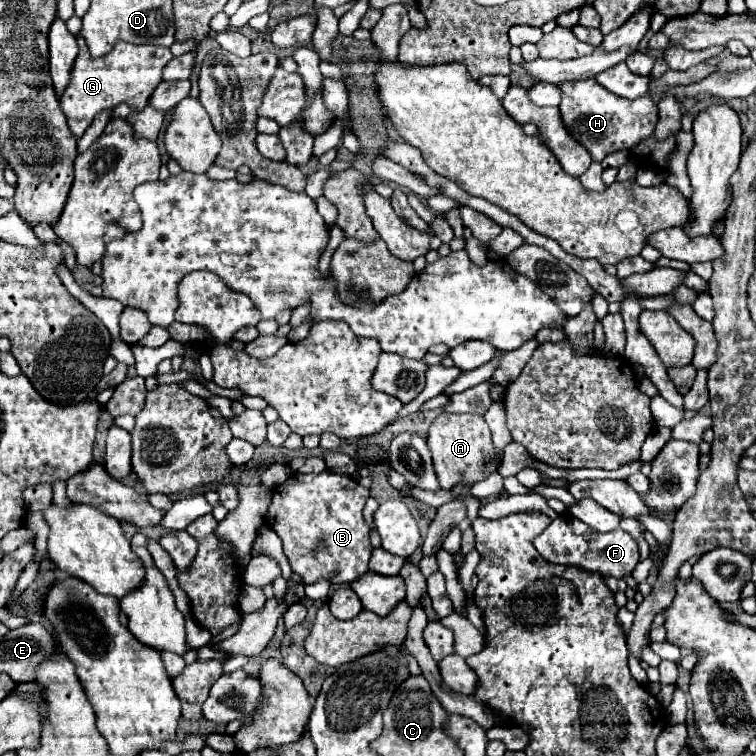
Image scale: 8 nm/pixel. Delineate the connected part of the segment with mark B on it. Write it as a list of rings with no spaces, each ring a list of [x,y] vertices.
[[[330,471],[318,475],[294,475],[274,489],[266,521],[282,539],[290,567],[304,579],[304,583],[314,583],[324,577],[334,585],[344,585],[368,571],[368,561],[374,549],[370,545],[370,527],[362,517],[368,497],[368,489],[356,483],[350,475]]]

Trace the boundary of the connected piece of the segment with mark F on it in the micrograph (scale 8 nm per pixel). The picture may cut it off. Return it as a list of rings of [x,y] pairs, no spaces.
[[[560,515],[550,523],[550,527],[534,541],[538,553],[552,563],[568,565],[568,567],[582,567],[586,571],[598,571],[600,575],[612,575],[616,579],[622,579],[624,575],[630,575],[640,561],[640,549],[636,539],[622,531],[614,529],[610,533],[598,533],[596,529],[590,529],[586,523],[578,521],[576,517]]]

